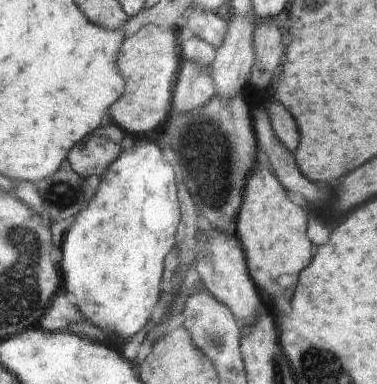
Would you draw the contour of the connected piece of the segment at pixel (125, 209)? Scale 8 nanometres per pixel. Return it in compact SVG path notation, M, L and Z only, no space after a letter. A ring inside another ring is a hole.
M134 137L135 143L129 148L122 148L122 154L112 162L104 174L100 176L102 182L98 184L96 192L94 192L94 198L90 200L86 210L82 210L74 222L70 224L70 228L65 232L62 241L62 274L65 274L65 281L63 287L72 297L77 310L80 310L85 316L85 320L89 320L92 324L98 326L100 330L112 330L116 332L116 336L121 339L120 345L129 341L134 334L140 332L146 322L153 318L154 309L161 303L163 288L160 286L162 282L162 274L164 274L164 260L166 260L167 254L177 244L177 228L181 224L180 204L178 204L178 198L176 198L176 182L174 182L174 170L170 164L164 164L162 160L162 154L158 150L156 144L152 144L152 140L148 138Z

